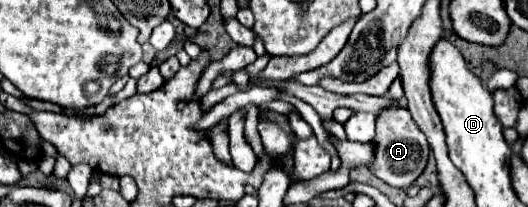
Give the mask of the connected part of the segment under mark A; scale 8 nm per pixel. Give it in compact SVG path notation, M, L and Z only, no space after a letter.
M389 108L377 116L375 132L375 160L369 164L371 172L395 188L409 188L425 170L429 158L429 144L425 134L417 128L407 108Z

